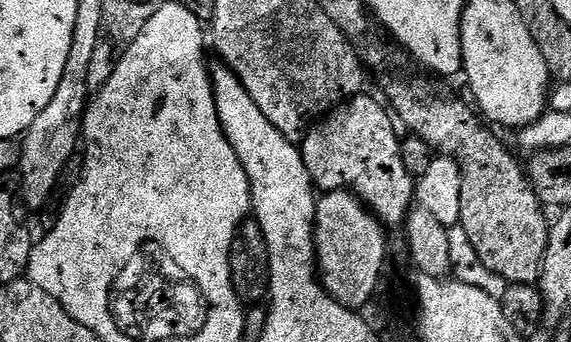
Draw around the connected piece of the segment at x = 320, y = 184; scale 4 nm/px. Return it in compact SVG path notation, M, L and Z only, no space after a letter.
M362 93L345 100L313 124L299 146L318 192L352 191L382 225L400 228L415 203L415 180L403 169L401 140L395 135L386 104L378 99Z

